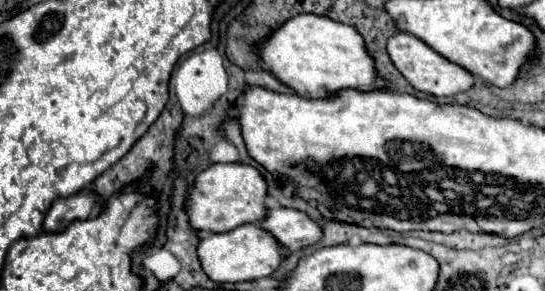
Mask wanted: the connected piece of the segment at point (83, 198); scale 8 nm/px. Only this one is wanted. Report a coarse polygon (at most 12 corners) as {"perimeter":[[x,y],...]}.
{"perimeter":[[94,192],[58,198],[44,218],[44,232],[62,232],[86,220]]}

